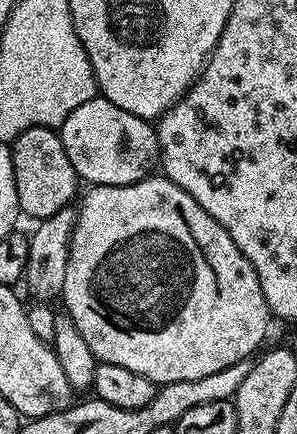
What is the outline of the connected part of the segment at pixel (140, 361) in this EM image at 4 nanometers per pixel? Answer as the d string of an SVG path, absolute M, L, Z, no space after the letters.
M149 175L144 181L138 181L132 185L96 185L88 188L88 193L82 194L83 206L78 206L75 215L75 230L71 232L71 250L69 251L69 267L65 267L65 287L61 294L61 302L65 308L66 316L73 319L73 323L77 323L77 331L81 331L81 335L85 338L85 343L89 343L89 351L93 351L96 362L113 363L117 367L126 367L128 371L137 371L137 375L145 375L145 379L154 381L156 386L168 385L169 383L181 383L181 379L201 379L204 375L217 375L217 371L225 371L225 367L233 367L233 363L248 360L252 355L260 352L259 344L267 337L267 317L269 318L269 310L265 303L265 295L261 291L261 283L257 279L257 271L253 271L253 263L249 263L249 259L245 259L245 255L241 255L241 251L237 247L237 243L233 243L233 239L229 239L229 231L225 231L225 227L221 227L221 223L217 223L217 219L213 219L213 215L209 215L209 211L205 211L205 207L201 207L201 203L197 203L197 199L193 199L193 195L189 195L189 191L181 191L181 187L177 187L177 183L173 183L167 177L162 175Z

